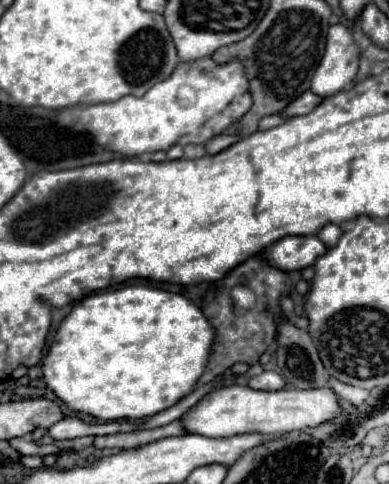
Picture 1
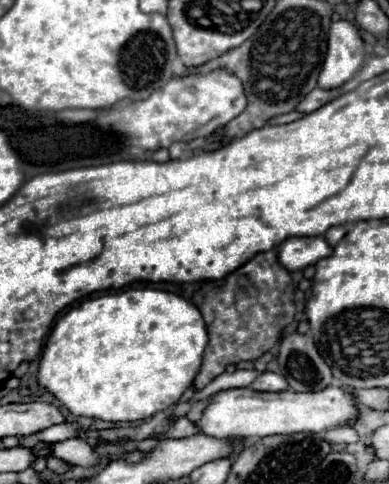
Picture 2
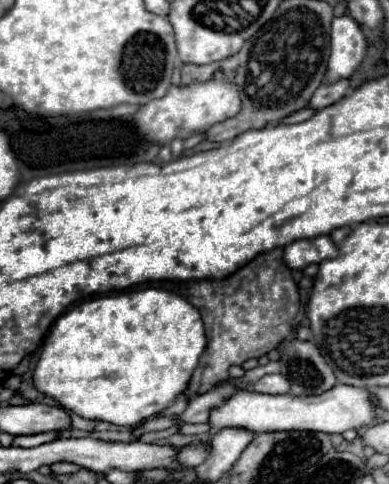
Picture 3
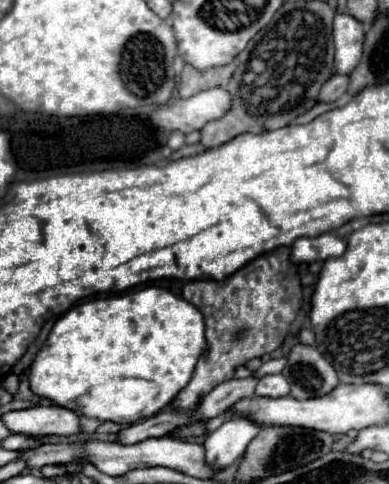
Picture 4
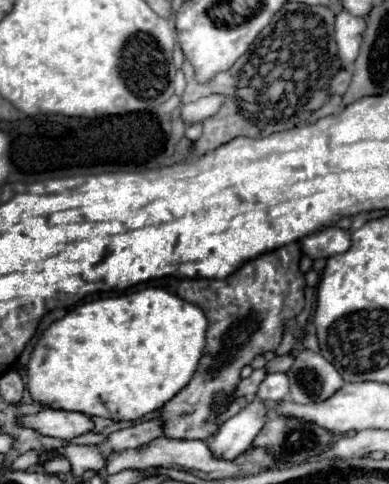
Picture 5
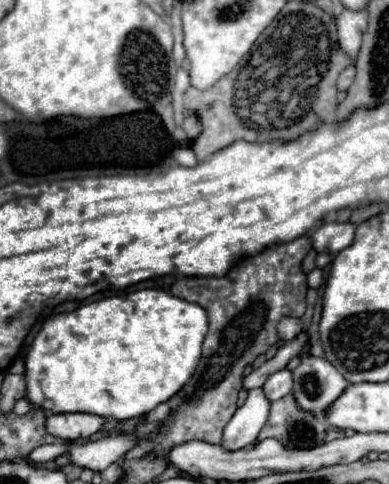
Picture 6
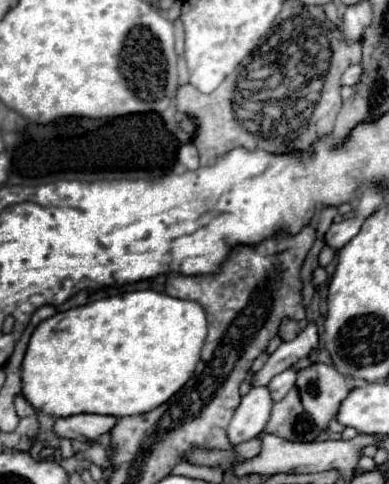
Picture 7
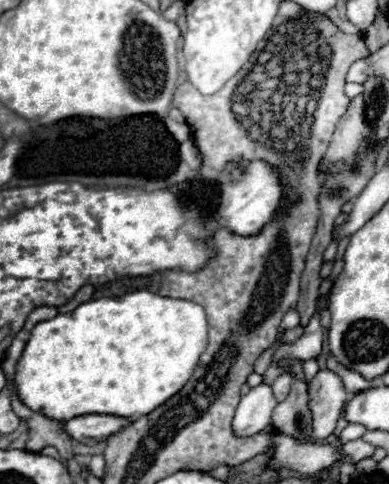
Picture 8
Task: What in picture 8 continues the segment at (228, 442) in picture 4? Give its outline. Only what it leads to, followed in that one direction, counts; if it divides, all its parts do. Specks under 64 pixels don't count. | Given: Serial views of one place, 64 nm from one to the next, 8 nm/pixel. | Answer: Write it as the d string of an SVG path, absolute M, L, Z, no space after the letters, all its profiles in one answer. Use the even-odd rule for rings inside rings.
M268 384L252 388L246 396L242 396L236 408L236 416L232 420L234 436L254 436L268 430L276 404L278 402L272 396L272 388Z

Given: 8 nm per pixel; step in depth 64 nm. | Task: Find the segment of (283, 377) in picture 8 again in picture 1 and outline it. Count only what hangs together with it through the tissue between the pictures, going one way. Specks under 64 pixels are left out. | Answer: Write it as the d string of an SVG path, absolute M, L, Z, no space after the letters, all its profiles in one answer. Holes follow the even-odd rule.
M262 372L248 382L248 386L254 390L282 390L284 384L286 382L278 372Z

